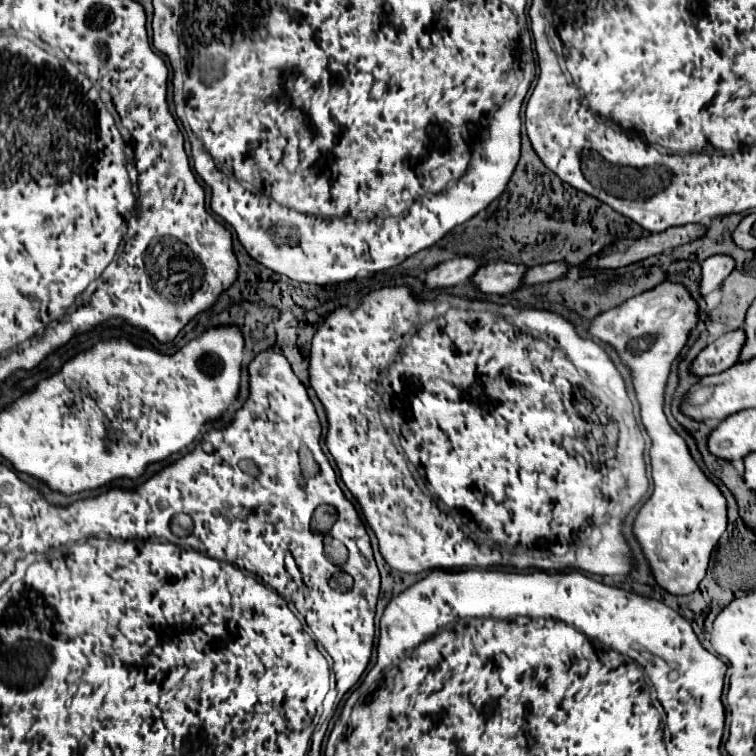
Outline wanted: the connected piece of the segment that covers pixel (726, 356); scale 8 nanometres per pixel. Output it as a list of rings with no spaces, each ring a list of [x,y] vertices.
[[[727,332],[721,338],[707,344],[699,356],[691,362],[693,376],[711,376],[719,374],[735,364],[735,356],[739,356],[739,344],[743,344],[743,332]]]

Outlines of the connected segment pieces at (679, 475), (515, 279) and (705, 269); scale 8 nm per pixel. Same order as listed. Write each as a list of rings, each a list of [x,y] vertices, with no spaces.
[[[663,282],[639,296],[629,298],[621,306],[615,306],[607,312],[597,314],[587,328],[587,334],[601,340],[603,344],[609,344],[615,348],[619,354],[621,362],[629,366],[631,372],[631,382],[635,390],[635,398],[639,402],[639,414],[641,414],[641,424],[647,430],[651,438],[651,448],[649,448],[649,458],[651,458],[651,478],[653,478],[653,494],[649,500],[639,508],[637,518],[633,522],[633,536],[641,544],[641,550],[645,554],[645,560],[649,562],[651,576],[659,584],[659,588],[667,590],[669,594],[683,596],[691,594],[697,590],[699,582],[705,576],[711,552],[721,538],[721,534],[727,528],[727,512],[725,512],[725,498],[721,496],[719,488],[705,478],[705,474],[699,470],[699,466],[693,462],[685,440],[669,426],[665,414],[663,414],[663,388],[669,376],[671,362],[677,358],[681,348],[687,342],[689,330],[697,324],[697,304],[693,298],[689,298],[689,292],[681,284],[673,282]]]
[[[487,262],[469,278],[475,290],[483,294],[513,294],[517,288],[521,288],[521,278],[527,268],[521,264],[509,264],[509,262]]]
[[[711,256],[701,264],[701,280],[699,280],[699,294],[707,296],[715,288],[723,284],[723,280],[731,274],[733,260],[729,256]]]

